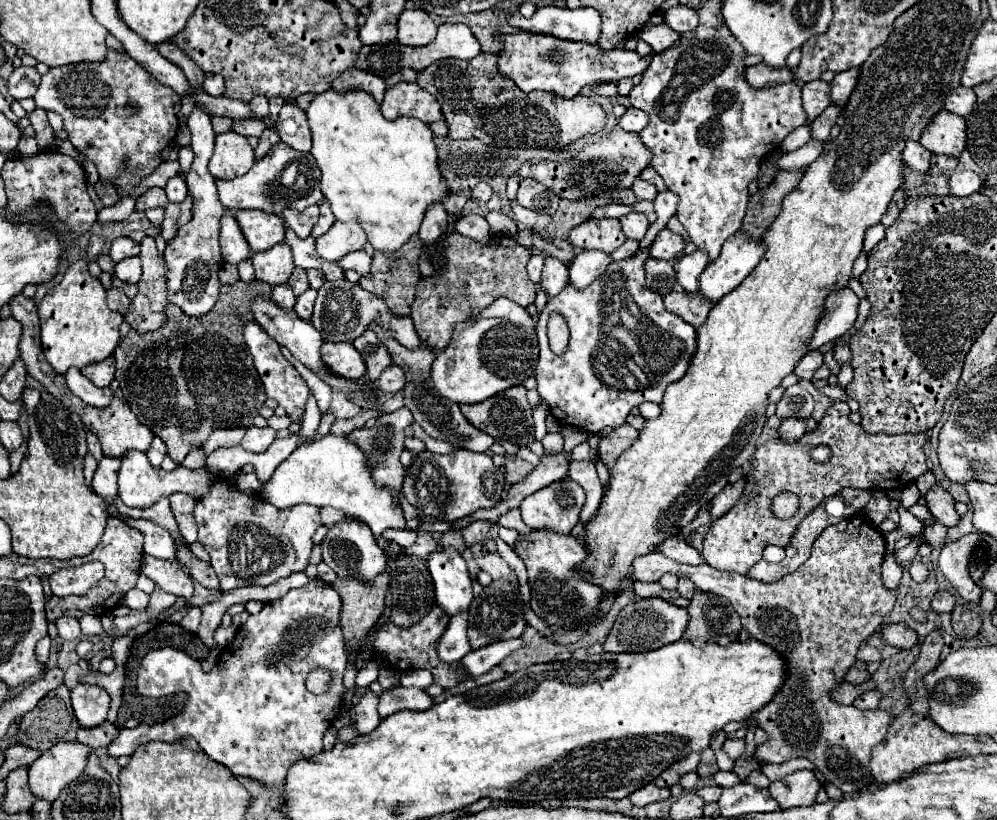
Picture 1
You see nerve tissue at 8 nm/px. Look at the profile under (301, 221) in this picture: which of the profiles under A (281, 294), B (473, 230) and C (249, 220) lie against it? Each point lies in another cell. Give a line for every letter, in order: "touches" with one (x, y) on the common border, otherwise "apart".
A: apart
B: apart
C: touches (283, 221)

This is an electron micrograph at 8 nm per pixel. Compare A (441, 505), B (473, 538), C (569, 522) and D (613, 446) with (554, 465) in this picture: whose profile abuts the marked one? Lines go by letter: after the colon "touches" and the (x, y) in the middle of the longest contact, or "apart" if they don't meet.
A: touches (489, 508)
B: touches (486, 520)
C: touches (541, 488)
D: apart

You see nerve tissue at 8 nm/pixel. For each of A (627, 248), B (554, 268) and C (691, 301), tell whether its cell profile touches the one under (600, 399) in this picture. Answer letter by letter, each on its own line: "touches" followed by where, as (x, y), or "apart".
A: touches (623, 259)
B: touches (559, 292)
C: touches (677, 315)

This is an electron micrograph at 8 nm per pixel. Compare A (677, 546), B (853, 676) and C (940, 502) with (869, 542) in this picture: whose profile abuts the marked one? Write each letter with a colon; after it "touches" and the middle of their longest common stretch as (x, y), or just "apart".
A: touches (678, 561)
B: touches (848, 668)
C: apart

